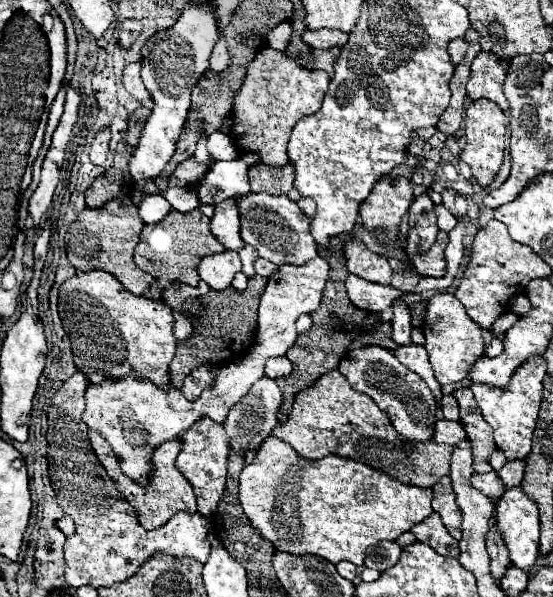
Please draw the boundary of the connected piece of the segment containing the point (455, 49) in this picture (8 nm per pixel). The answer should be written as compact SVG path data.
M462 38L450 42L448 52L450 52L450 56L452 56L452 62L454 62L454 64L460 64L462 58L464 58L464 54L466 54L466 50L468 50L468 44L466 44Z

